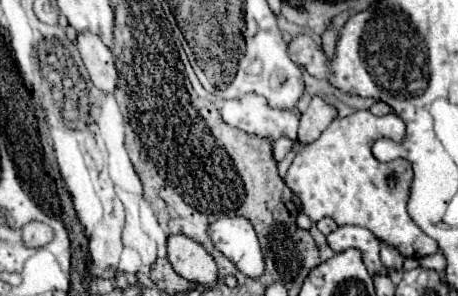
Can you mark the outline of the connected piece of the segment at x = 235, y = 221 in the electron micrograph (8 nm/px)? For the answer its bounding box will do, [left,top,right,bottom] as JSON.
[207,215,265,279]

